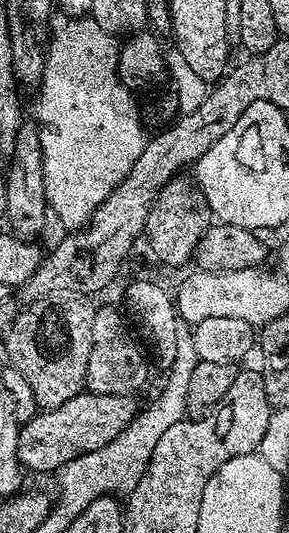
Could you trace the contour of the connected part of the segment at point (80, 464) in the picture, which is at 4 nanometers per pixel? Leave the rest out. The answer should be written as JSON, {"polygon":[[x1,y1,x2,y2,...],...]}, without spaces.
{"polygon":[[181,323,178,327,178,355,174,355,174,363,165,376,168,378,165,379,160,394,153,399,152,405,145,409,143,406,126,427,126,431,118,435,118,439,110,439,110,443,106,443,106,447,98,447,98,451,90,451,86,455,78,455,78,459,70,459,55,474,54,480,60,488,62,504,83,507,94,503,94,499,99,497,127,495,134,491,134,487,138,487,138,479,146,475,146,467,150,467,150,455,154,455,154,447,160,442,164,432,174,427,174,423,185,420,188,413,190,375,197,360,192,329]]}

